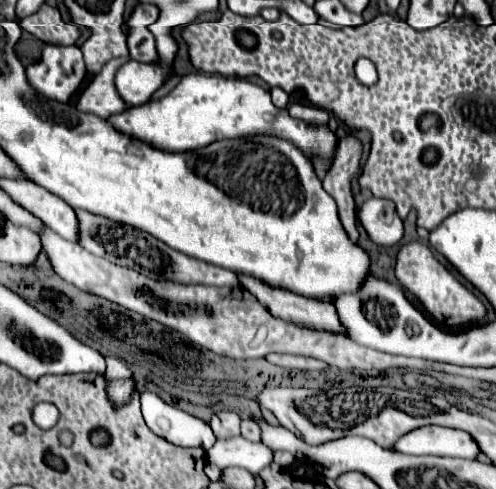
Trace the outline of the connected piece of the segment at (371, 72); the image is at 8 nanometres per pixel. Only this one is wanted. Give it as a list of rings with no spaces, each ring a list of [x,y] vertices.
[[[357,60],[355,64],[355,72],[357,72],[357,78],[365,84],[365,86],[373,86],[377,82],[377,70],[375,66],[369,64],[369,60]]]

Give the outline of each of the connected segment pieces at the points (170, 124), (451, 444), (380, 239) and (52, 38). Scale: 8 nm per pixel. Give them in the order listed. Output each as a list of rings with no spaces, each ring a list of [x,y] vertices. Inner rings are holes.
[[[187,74],[181,76],[173,92],[163,98],[151,100],[143,106],[135,106],[123,110],[121,114],[111,116],[115,128],[123,128],[123,132],[131,132],[131,136],[139,140],[147,140],[155,144],[155,148],[163,148],[169,152],[185,152],[203,148],[215,140],[235,138],[235,136],[251,136],[259,132],[271,132],[283,136],[285,140],[293,140],[297,148],[303,148],[305,156],[335,156],[337,136],[329,130],[329,126],[311,126],[299,122],[287,114],[287,110],[277,110],[271,102],[267,90],[239,78],[223,78],[223,76],[205,76],[205,74]]]
[[[441,426],[415,428],[401,436],[393,450],[401,454],[431,454],[431,456],[455,456],[455,458],[475,458],[479,448],[467,432],[457,432]]]
[[[369,198],[355,212],[359,224],[379,246],[395,246],[403,238],[403,222],[391,200]]]
[[[43,4],[35,14],[21,20],[21,28],[53,44],[79,44],[81,30],[73,22],[65,22],[57,8]]]

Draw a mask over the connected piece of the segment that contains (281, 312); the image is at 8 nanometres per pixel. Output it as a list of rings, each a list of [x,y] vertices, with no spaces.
[[[237,274],[241,286],[251,292],[273,316],[279,316],[283,320],[291,320],[299,326],[309,328],[327,328],[329,332],[345,332],[339,324],[337,312],[333,304],[323,304],[313,298],[299,296],[291,290],[269,286],[259,278]]]

